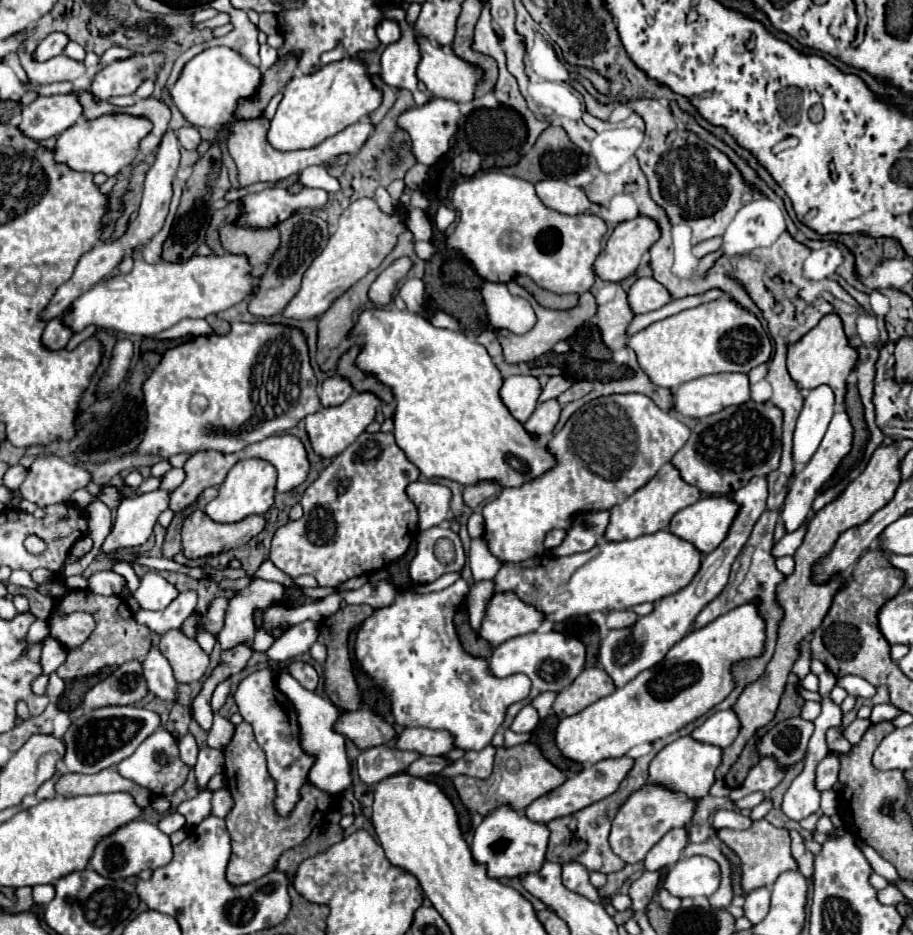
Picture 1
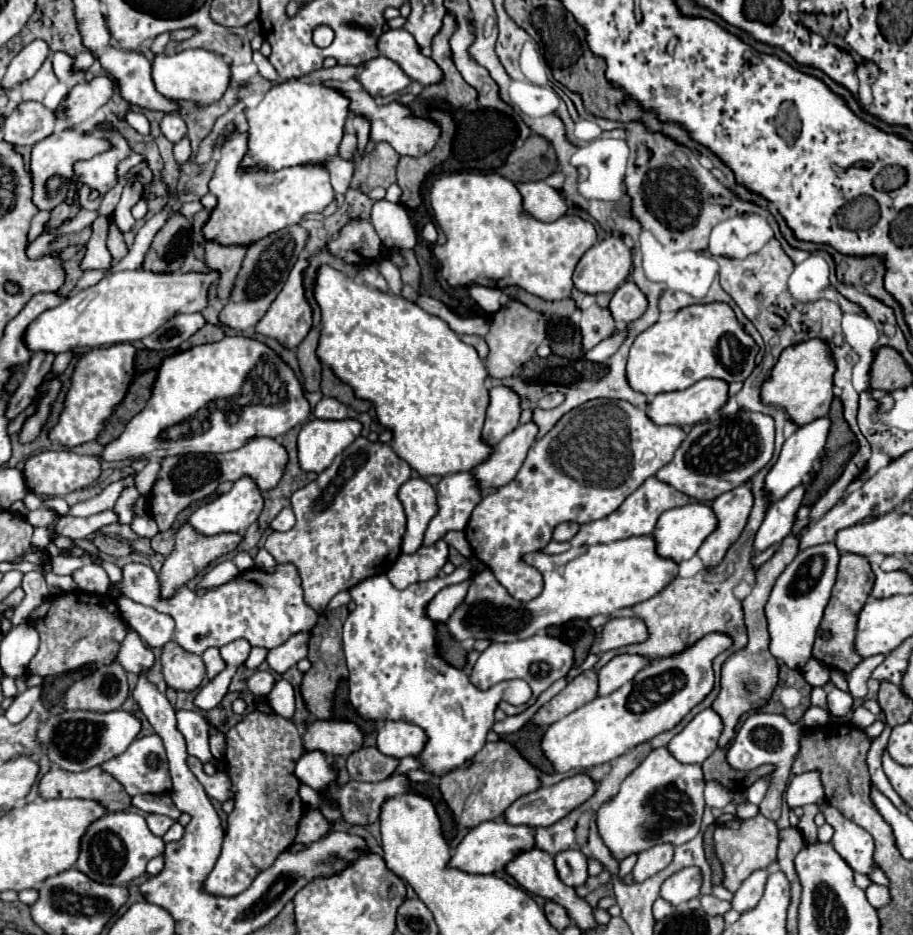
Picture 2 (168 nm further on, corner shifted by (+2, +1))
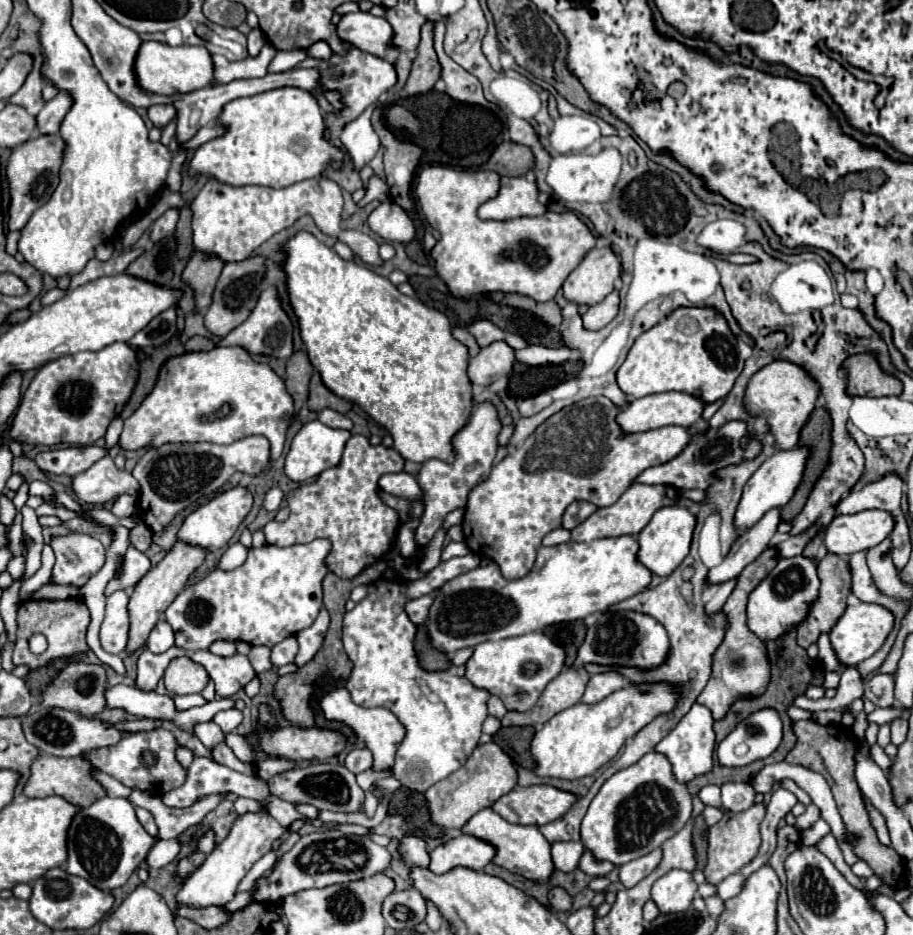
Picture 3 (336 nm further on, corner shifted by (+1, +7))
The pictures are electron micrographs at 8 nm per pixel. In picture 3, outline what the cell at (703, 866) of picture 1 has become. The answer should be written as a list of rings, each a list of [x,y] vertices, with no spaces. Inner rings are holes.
[[[673,869],[655,881],[651,897],[661,913],[677,913],[689,909],[695,891],[697,883],[693,881],[691,873],[683,869]]]

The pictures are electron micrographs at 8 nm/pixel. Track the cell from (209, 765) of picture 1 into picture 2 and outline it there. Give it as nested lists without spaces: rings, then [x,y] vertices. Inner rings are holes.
[[[176,711],[176,727],[184,735],[190,755],[198,757],[202,763],[214,761],[218,765],[208,747],[210,723],[206,717],[202,717],[198,711]]]

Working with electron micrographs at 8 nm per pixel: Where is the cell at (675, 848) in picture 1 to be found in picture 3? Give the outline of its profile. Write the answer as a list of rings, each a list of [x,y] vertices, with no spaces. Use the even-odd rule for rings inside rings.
[[[653,849],[651,853],[635,859],[635,861],[629,861],[625,865],[619,867],[619,881],[625,885],[625,887],[633,887],[637,885],[641,879],[645,879],[661,861],[661,849]]]

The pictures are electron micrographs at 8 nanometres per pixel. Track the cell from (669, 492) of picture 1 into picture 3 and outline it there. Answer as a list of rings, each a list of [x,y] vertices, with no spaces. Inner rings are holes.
[[[633,483],[617,503],[597,509],[589,519],[585,519],[581,525],[577,525],[571,531],[573,541],[595,541],[595,539],[605,539],[605,537],[619,537],[619,535],[637,535],[653,517],[653,513],[661,507],[667,505],[677,505],[681,499],[679,491],[671,485],[643,485],[643,483]]]

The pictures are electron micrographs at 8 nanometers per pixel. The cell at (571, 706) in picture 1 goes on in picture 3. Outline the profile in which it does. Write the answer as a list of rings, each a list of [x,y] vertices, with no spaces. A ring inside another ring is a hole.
[[[583,667],[563,669],[559,673],[559,677],[555,677],[547,685],[547,689],[543,691],[543,695],[539,697],[539,701],[533,709],[525,711],[525,713],[511,711],[501,719],[501,723],[505,727],[509,727],[509,725],[543,725],[559,711],[569,709],[575,703],[579,703],[585,693],[587,681],[589,681],[589,673]]]

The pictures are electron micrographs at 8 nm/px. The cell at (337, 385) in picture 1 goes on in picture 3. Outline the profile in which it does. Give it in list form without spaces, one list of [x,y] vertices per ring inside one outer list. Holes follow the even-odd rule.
[[[333,409],[319,411],[319,421],[329,425],[329,427],[337,427],[337,429],[351,429],[351,425],[353,425],[349,417],[345,417],[345,415],[341,415],[341,413],[333,411]]]

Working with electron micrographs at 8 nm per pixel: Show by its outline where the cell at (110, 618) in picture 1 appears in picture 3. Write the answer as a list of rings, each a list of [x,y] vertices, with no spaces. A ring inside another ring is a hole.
[[[63,599],[63,601],[23,601],[17,613],[17,645],[13,649],[13,663],[15,665],[27,665],[29,669],[45,667],[53,659],[71,657],[77,653],[87,653],[89,645],[85,641],[87,627],[91,623],[91,615],[87,605],[81,599]],[[23,633],[43,633],[49,641],[47,651],[41,655],[33,655],[29,649],[23,647]]]

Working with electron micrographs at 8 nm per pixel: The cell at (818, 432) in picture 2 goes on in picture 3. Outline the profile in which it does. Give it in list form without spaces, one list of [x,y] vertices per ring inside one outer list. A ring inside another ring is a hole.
[[[797,445],[795,449],[779,449],[773,457],[769,457],[747,481],[747,485],[743,487],[743,497],[741,503],[737,507],[735,513],[735,525],[739,527],[739,531],[749,529],[751,525],[755,525],[769,509],[773,507],[783,507],[795,493],[801,477],[803,477],[803,469],[807,465],[807,459],[811,455],[811,447],[807,445]]]

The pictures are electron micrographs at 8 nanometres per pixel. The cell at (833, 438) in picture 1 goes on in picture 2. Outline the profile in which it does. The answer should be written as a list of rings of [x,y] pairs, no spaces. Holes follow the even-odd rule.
[[[806,485],[798,487],[798,491],[790,491],[790,495],[786,495],[786,499],[778,499],[778,503],[774,503],[774,507],[766,509],[766,517],[752,543],[754,553],[766,551],[768,547],[778,545],[786,535],[790,535],[794,519],[796,519],[796,511],[804,497],[804,489],[806,489]]]

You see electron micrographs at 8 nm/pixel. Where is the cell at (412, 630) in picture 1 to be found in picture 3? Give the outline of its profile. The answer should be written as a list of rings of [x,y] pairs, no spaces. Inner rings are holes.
[[[469,553],[463,557],[453,557],[449,561],[441,561],[427,577],[417,579],[417,581],[405,581],[405,583],[391,581],[391,579],[373,581],[367,585],[367,597],[363,601],[359,601],[353,611],[347,611],[345,619],[343,619],[343,645],[353,663],[353,671],[347,681],[347,691],[351,693],[351,699],[357,705],[385,707],[393,715],[397,715],[397,719],[405,725],[407,735],[397,749],[393,777],[397,777],[401,781],[401,785],[421,791],[421,793],[427,791],[437,781],[445,779],[447,775],[455,773],[459,767],[463,767],[467,757],[479,745],[481,725],[489,715],[487,701],[489,701],[491,693],[487,693],[485,689],[475,689],[475,685],[471,685],[465,677],[457,677],[451,671],[421,669],[417,653],[415,653],[417,625],[407,617],[405,605],[407,605],[407,601],[413,601],[427,593],[435,593],[435,589],[439,589],[439,585],[445,585],[449,579],[455,579],[479,565],[481,565],[481,559],[473,553]]]

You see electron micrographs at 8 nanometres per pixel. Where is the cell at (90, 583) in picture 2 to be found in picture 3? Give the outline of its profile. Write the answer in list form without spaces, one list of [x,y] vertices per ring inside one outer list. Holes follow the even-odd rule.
[[[71,533],[67,537],[53,537],[51,547],[57,557],[51,577],[55,583],[83,587],[105,563],[105,547],[91,535]]]

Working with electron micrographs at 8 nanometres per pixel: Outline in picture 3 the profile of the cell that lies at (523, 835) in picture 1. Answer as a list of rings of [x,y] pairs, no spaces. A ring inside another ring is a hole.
[[[469,833],[451,839],[437,849],[431,851],[429,869],[437,875],[447,873],[453,867],[469,867],[475,871],[483,871],[487,863],[495,857],[495,847],[487,845],[487,841],[479,841],[479,837],[471,837]]]

